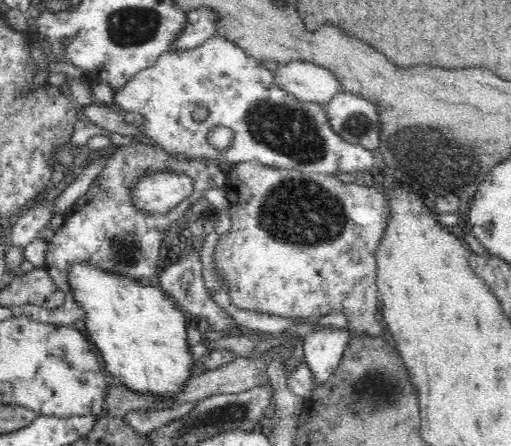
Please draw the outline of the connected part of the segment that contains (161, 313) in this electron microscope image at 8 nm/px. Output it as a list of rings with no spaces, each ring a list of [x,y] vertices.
[[[89,261],[73,263],[69,268],[68,283],[74,301],[84,312],[85,330],[105,361],[109,374],[133,391],[151,393],[155,399],[168,401],[184,389],[185,383],[196,373],[197,360],[191,356],[187,343],[188,315],[160,287],[145,285],[125,274],[113,273]]]

